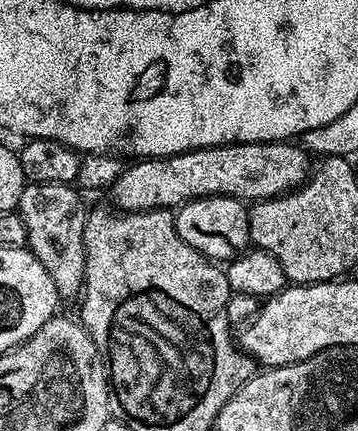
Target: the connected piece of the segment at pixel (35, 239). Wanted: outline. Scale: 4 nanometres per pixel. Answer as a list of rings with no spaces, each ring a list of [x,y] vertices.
[[[31,182],[18,201],[17,213],[24,220],[26,245],[36,260],[48,268],[48,276],[52,276],[52,284],[56,284],[63,299],[77,299],[84,289],[84,224],[88,206],[82,203],[81,196],[73,185]]]

